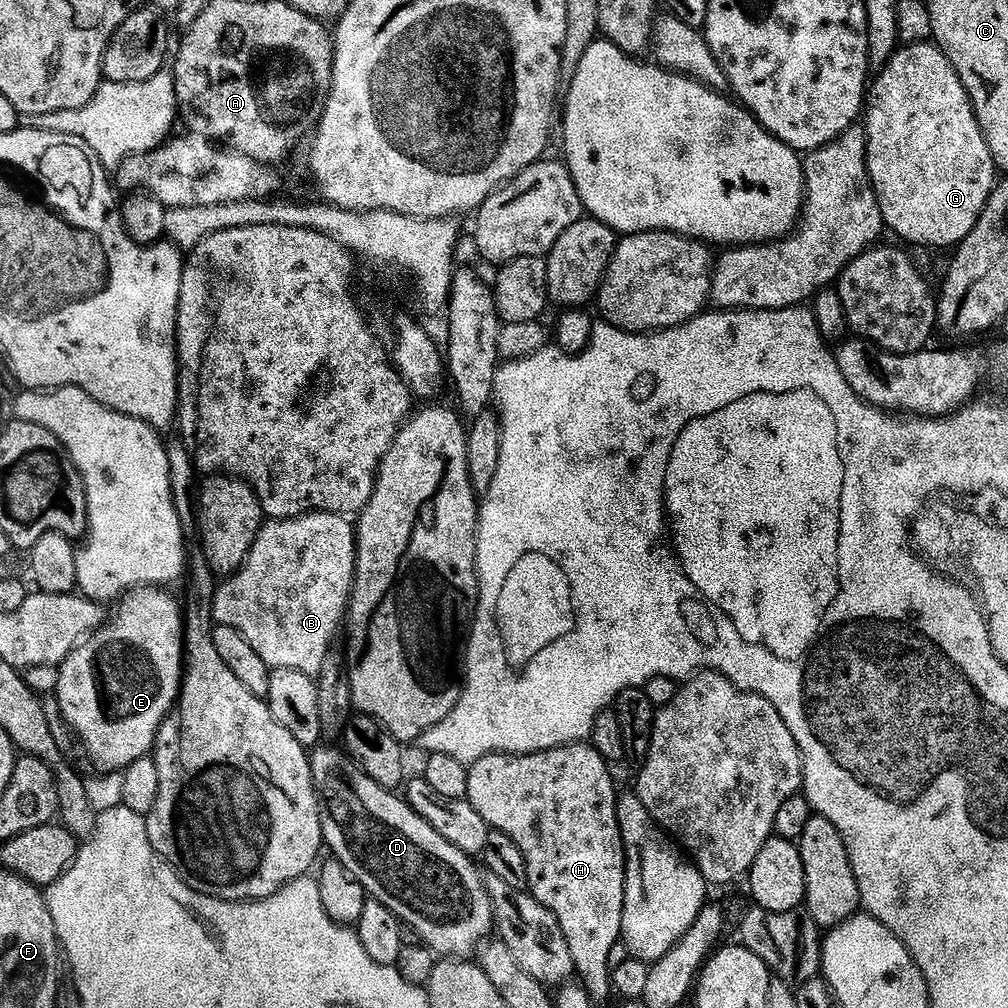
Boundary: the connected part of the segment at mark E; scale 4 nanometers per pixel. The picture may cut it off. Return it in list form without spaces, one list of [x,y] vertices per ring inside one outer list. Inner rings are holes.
[[[153,586],[151,588],[136,588],[127,593],[115,605],[116,617],[109,619],[104,627],[93,632],[81,647],[76,648],[63,664],[59,665],[60,677],[56,680],[56,696],[60,699],[60,708],[64,711],[64,716],[68,719],[68,724],[80,735],[80,740],[84,743],[84,748],[88,751],[88,756],[100,767],[101,773],[119,773],[121,770],[128,770],[134,762],[145,759],[148,752],[156,744],[156,739],[160,736],[160,723],[168,716],[168,711],[177,707],[182,696],[182,681],[186,676],[186,652],[184,656],[184,612],[180,609],[180,604],[168,593],[169,589],[164,586]]]

